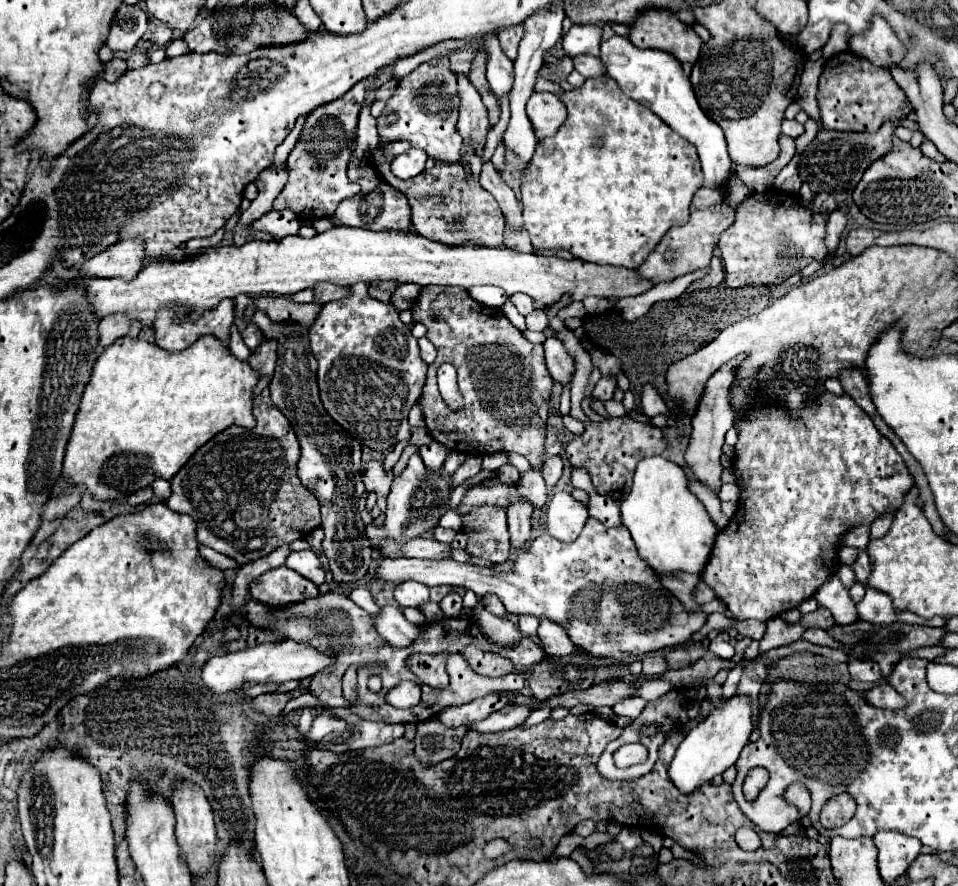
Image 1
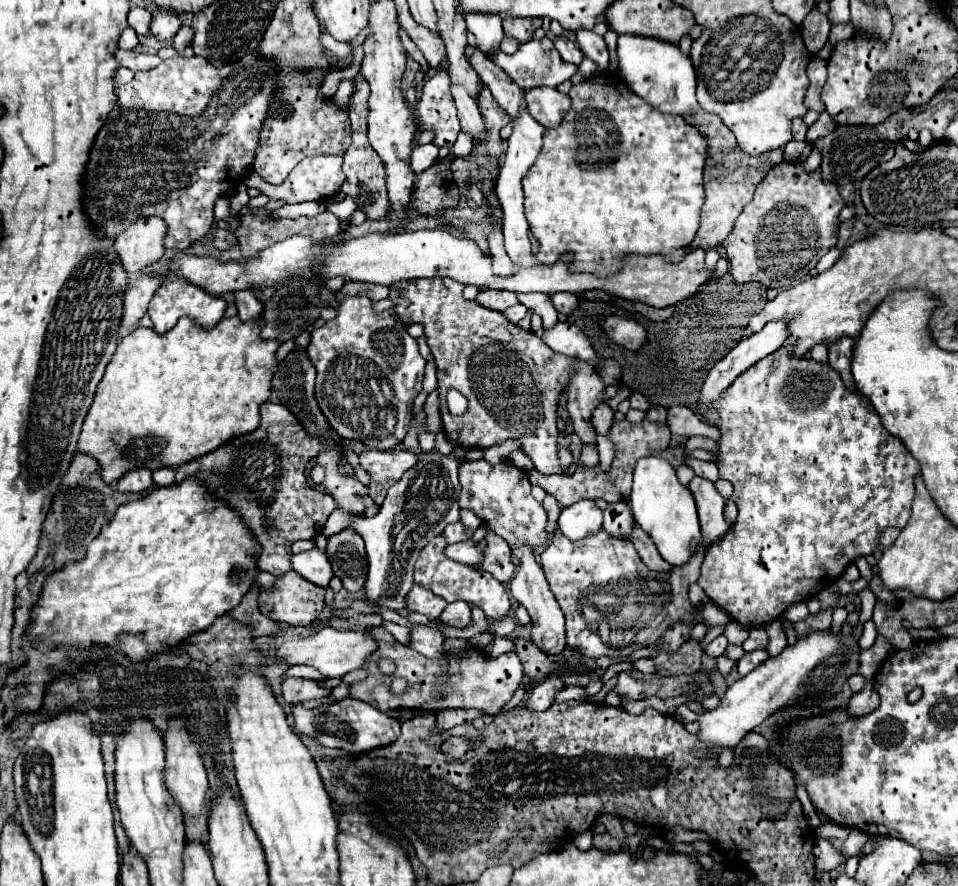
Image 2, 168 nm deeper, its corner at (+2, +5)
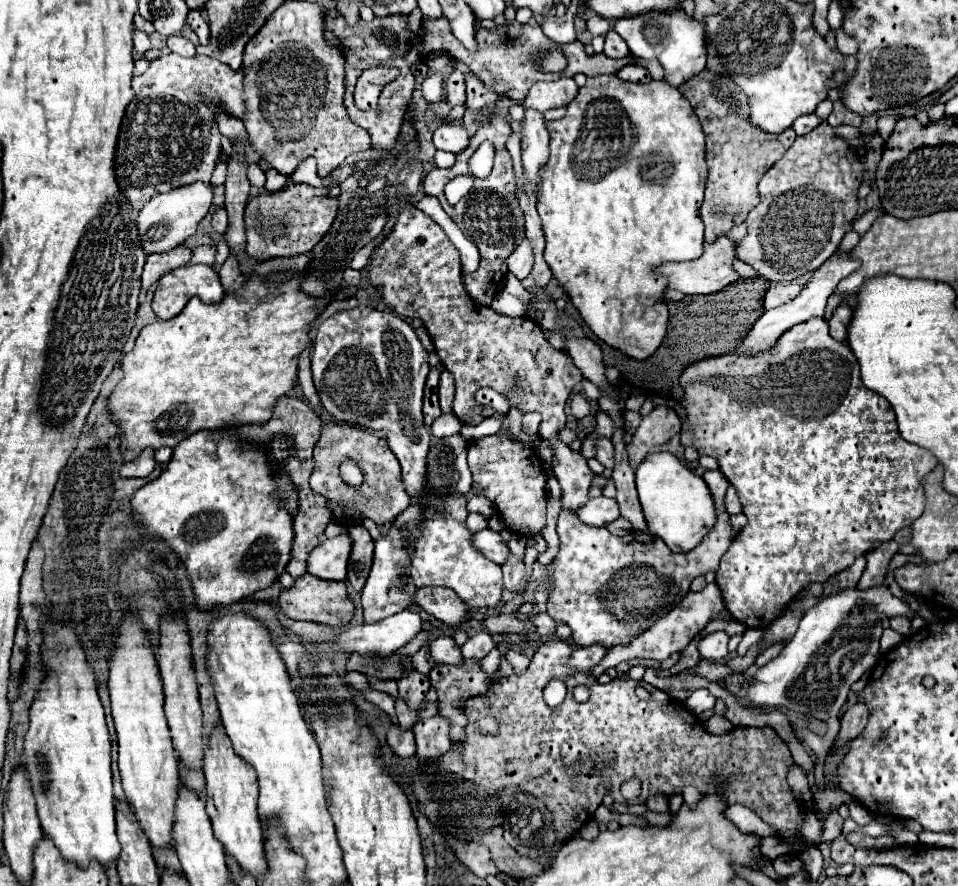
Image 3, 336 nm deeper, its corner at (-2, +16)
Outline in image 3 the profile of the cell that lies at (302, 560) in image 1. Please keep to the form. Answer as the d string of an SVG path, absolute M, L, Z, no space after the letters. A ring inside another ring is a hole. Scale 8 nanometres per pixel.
M340 534L322 542L308 558L308 572L320 580L346 580L348 560L352 552L352 538Z

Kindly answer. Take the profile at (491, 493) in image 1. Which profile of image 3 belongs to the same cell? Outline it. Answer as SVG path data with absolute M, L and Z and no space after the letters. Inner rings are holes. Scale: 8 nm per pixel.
M498 432L494 436L480 438L470 444L468 466L474 476L474 490L486 494L496 504L508 530L534 536L546 524L546 474L534 448L512 440L508 434Z

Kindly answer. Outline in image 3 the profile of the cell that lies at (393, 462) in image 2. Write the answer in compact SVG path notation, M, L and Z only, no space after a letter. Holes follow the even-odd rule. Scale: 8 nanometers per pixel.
M322 424L322 436L314 448L314 470L310 476L310 488L312 492L318 492L326 498L326 504L332 510L332 520L342 526L354 526L356 522L362 524L362 520L366 518L382 526L402 514L410 504L410 496L404 492L402 484L400 462L388 448L388 442L380 434L350 424ZM344 460L352 460L360 466L364 474L362 486L354 488L340 478L338 468Z

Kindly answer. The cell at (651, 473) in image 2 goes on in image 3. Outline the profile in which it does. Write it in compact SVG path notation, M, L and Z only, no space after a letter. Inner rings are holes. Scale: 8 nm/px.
M670 452L648 456L636 468L636 486L650 534L662 538L672 552L690 552L716 524L716 510L702 476L688 470Z

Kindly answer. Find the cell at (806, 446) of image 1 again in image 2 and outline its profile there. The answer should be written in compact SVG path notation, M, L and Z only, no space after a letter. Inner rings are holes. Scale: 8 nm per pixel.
M780 347L772 355L752 365L740 377L736 377L736 381L716 401L716 409L720 411L720 423L716 425L722 431L720 447L716 451L716 463L720 467L720 477L728 479L734 485L732 499L738 505L738 519L724 535L724 539L712 543L706 549L698 585L718 607L728 611L732 619L736 619L744 627L760 627L764 623L778 619L792 603L806 601L816 593L820 593L820 589L824 589L826 585L832 585L842 575L846 565L850 565L858 555L870 555L878 547L878 535L882 529L904 527L910 515L910 505L914 499L914 477L920 473L920 465L904 447L904 443L882 427L878 413L874 411L872 403L866 397L850 393L844 387L840 375L832 371L830 365L820 365L814 359L792 359L790 347Z

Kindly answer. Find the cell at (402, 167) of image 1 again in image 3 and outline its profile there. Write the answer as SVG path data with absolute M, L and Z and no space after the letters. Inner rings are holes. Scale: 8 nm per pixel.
M452 122L452 124L442 124L436 132L434 132L434 146L438 150L444 150L444 152L452 152L452 154L460 154L462 150L466 150L470 146L470 134L468 130L458 124L458 122Z

